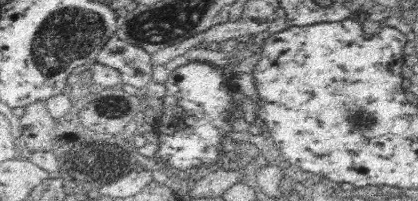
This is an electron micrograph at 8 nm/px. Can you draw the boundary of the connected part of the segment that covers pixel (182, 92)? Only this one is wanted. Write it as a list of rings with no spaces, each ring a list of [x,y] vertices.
[[[188,62],[186,65],[177,67],[170,73],[164,83],[166,94],[163,96],[163,109],[160,121],[156,123],[156,131],[160,135],[160,140],[155,156],[157,159],[165,161],[175,171],[201,167],[209,167],[217,162],[219,153],[233,153],[233,145],[229,145],[225,139],[231,131],[229,117],[233,111],[233,103],[229,97],[229,85],[223,78],[223,69],[207,62]]]

